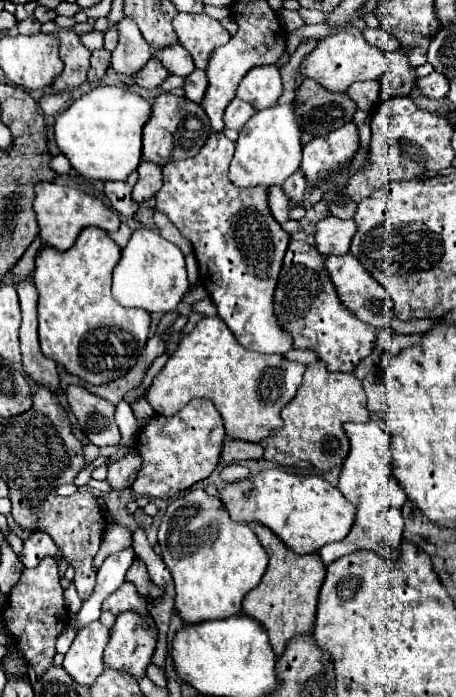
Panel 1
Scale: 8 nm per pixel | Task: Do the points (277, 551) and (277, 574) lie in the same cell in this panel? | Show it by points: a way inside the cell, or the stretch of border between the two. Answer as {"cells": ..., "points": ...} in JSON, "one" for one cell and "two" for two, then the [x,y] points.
{"cells":"one","points":[[279,565]]}

